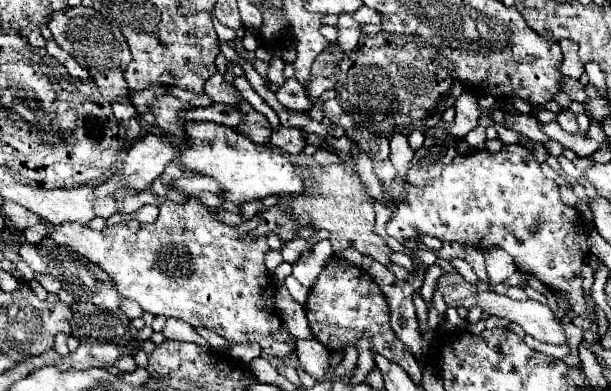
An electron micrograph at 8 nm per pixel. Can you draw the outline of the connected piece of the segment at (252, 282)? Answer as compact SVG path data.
M190 200L180 206L174 202L164 202L158 214L158 222L142 226L140 232L132 232L126 224L116 224L112 228L104 228L96 232L88 226L78 224L62 224L52 226L48 238L58 244L66 244L78 254L86 256L90 262L100 266L114 282L116 290L124 298L132 298L140 304L144 312L154 316L178 318L188 322L190 326L204 326L218 332L222 338L234 344L258 344L264 356L286 358L296 350L296 342L280 342L274 338L274 332L282 328L282 320L274 306L274 286L270 286L270 278L266 278L264 256L268 252L266 238L256 240L240 240L244 234L238 234L232 226L214 220L206 206L198 200Z

